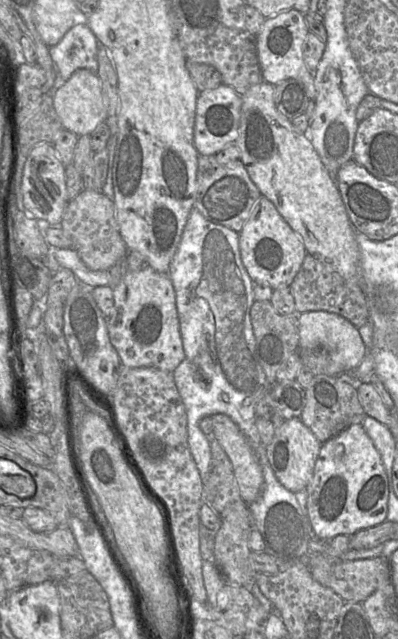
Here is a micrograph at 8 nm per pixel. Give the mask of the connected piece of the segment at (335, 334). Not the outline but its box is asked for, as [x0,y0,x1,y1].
[297,311,369,372]

